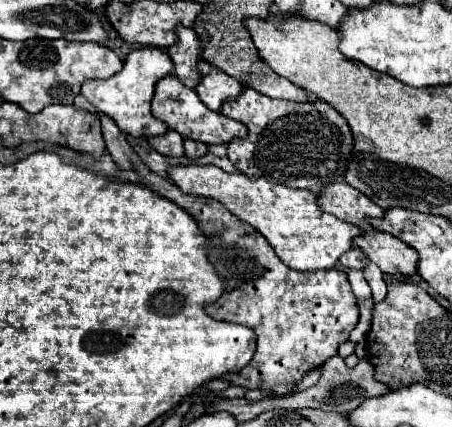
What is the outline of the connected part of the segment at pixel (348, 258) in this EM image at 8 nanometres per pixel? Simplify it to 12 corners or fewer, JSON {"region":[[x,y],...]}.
{"region":[[352,247],[340,257],[346,269],[364,269],[368,263],[360,249]]}

